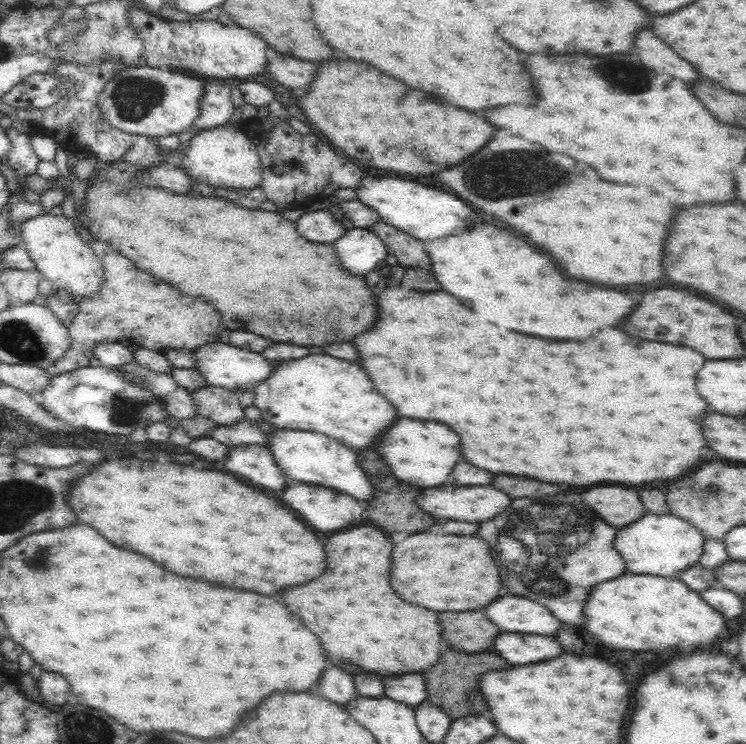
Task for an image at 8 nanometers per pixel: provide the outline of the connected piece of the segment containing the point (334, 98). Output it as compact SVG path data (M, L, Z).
M324 60L318 64L303 95L296 98L296 106L304 112L304 118L318 130L326 140L334 142L332 148L340 148L344 156L358 158L370 168L390 168L406 174L432 174L440 172L464 156L476 152L492 136L488 122L468 110L460 110L450 104L438 104L432 94L412 90L406 84L378 72L370 64L352 60Z

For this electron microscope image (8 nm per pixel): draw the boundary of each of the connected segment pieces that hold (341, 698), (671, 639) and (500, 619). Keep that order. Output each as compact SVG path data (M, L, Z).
M338 668L324 670L316 682L316 691L330 702L344 705L358 696L354 688L353 677L344 674Z
M624 571L612 580L593 584L585 599L581 612L586 618L584 628L588 628L588 632L600 642L612 644L620 650L682 650L684 646L704 646L710 642L718 648L716 640L720 638L720 632L724 632L722 615L702 602L698 592L689 589L676 577L636 575Z
M500 596L484 608L484 616L502 632L552 635L560 622L545 606L519 596Z

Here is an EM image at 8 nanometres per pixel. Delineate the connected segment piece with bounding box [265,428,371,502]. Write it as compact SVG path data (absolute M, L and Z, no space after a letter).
M274 429L265 434L265 446L270 451L276 466L292 480L306 480L306 484L320 484L344 492L357 501L371 497L371 488L358 466L358 458L350 447L340 444L318 432L287 429Z

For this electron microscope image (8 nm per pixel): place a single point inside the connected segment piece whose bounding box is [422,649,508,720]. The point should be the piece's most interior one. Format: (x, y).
(450, 684)

